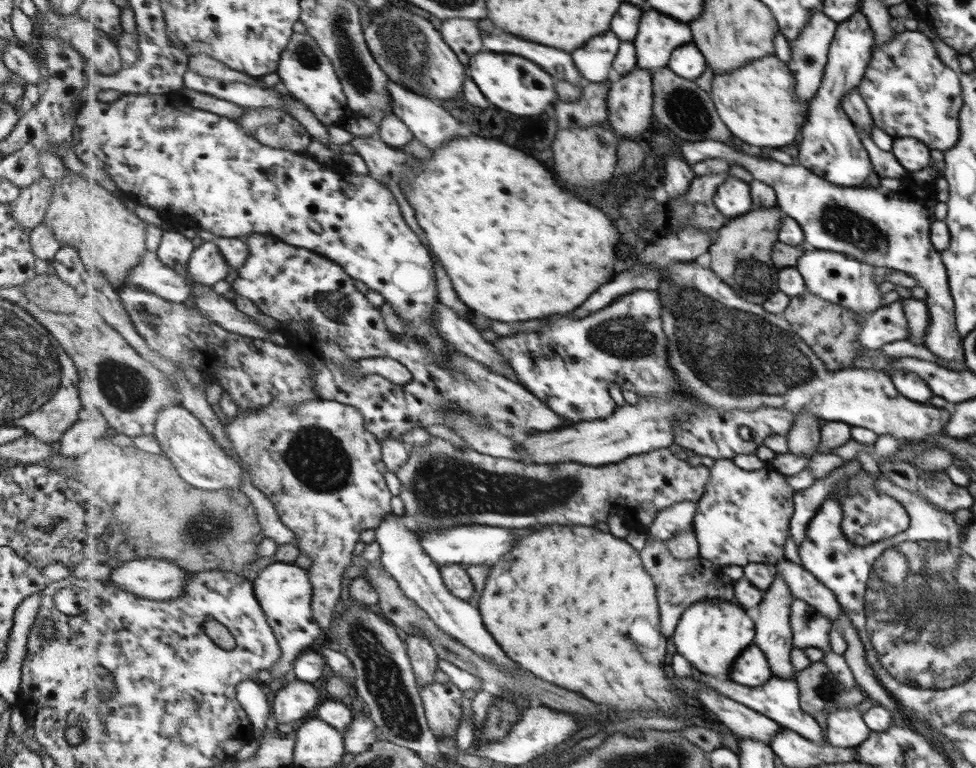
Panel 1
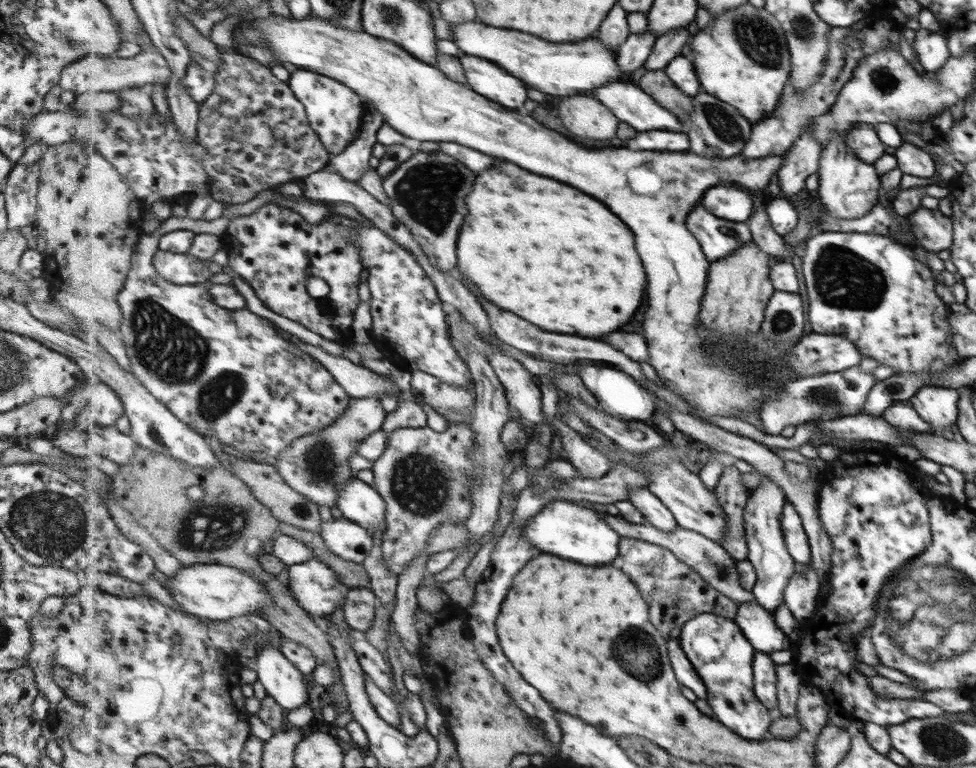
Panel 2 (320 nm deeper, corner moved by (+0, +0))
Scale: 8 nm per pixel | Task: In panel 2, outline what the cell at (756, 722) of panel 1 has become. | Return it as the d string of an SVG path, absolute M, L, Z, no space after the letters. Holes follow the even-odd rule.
M679 638L669 639L669 650L671 650L670 659L673 662L672 666L674 667L675 674L677 674L679 683L682 686L691 688L699 699L708 700L707 685L695 671L691 660L686 656Z

